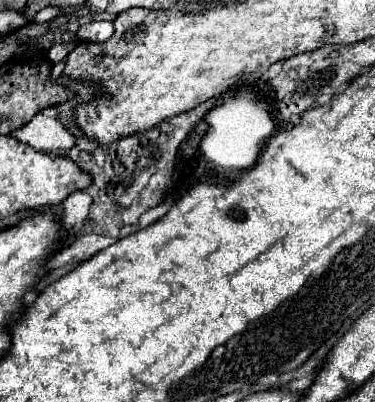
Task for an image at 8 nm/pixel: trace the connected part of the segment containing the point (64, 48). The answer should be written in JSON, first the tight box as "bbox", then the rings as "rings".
{"bbox":[47,36,78,65],"rings":[[[75,36],[73,41],[71,43],[61,43],[61,44],[54,44],[52,48],[48,51],[47,57],[52,61],[52,65],[57,64],[59,61],[61,61],[63,58],[65,58],[68,53],[70,53],[77,43],[78,38]]]}

